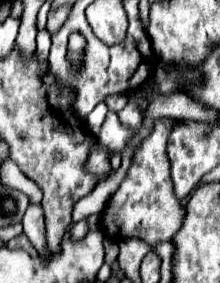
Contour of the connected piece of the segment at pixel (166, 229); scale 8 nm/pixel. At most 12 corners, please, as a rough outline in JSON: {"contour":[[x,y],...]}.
{"contour":[[172,120],[156,122],[108,200],[102,228],[154,248],[186,210],[166,154]]}

